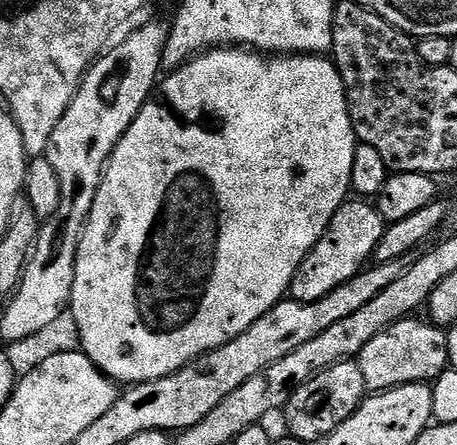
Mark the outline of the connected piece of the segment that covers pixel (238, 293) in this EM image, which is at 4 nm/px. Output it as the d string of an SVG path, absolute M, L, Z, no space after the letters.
M224 46L200 53L192 57L186 64L183 64L182 67L164 75L151 99L145 102L145 106L139 111L137 118L129 126L129 130L121 138L121 142L117 142L117 146L111 155L111 160L107 163L107 168L103 172L103 181L97 190L97 198L93 202L93 210L89 214L87 225L83 228L83 236L79 240L77 262L75 263L75 273L73 274L73 294L71 295L69 310L76 319L77 330L80 332L79 343L81 351L98 366L99 371L104 372L111 380L123 386L134 386L136 384L144 384L150 380L160 380L166 376L171 376L173 373L181 371L191 361L206 354L206 352L225 346L233 338L245 334L245 330L249 330L249 326L253 326L253 322L257 322L274 304L278 304L280 300L288 295L291 283L301 266L301 262L307 257L309 250L313 250L313 246L317 246L317 242L325 234L333 214L337 214L340 206L347 203L349 193L351 192L353 154L356 147L357 137L353 130L351 115L349 114L347 91L343 85L343 79L334 63L322 55L275 56L274 58L268 58L266 55L254 50L248 50L242 46Z

